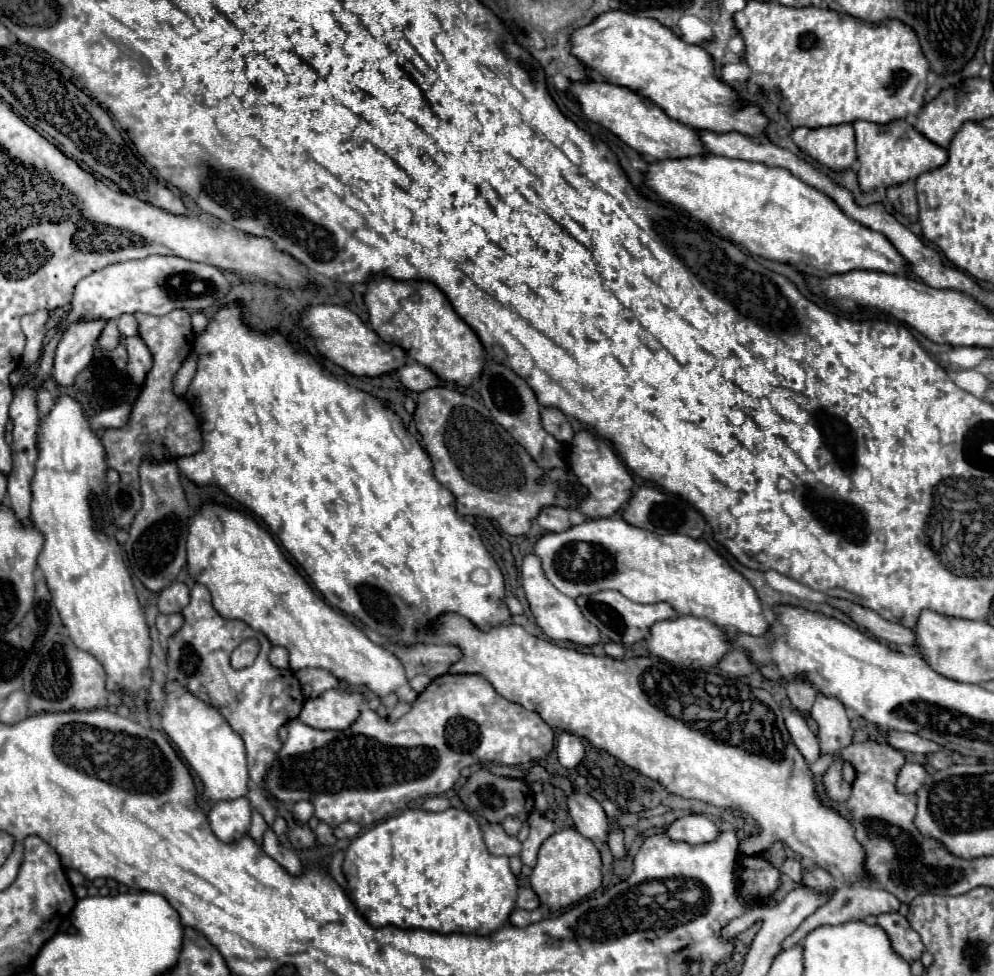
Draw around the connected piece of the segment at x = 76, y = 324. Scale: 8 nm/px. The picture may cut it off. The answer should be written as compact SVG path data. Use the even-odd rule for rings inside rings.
M81 319L65 323L55 351L53 375L61 385L73 385L75 377L91 363L105 319Z

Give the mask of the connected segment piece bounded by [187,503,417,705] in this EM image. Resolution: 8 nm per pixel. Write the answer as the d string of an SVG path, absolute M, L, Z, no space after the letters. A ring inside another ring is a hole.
M203 505L201 511L189 523L187 537L187 567L189 575L205 585L213 597L213 607L225 619L241 619L255 631L263 633L271 645L285 647L289 653L289 669L301 671L309 667L327 669L337 679L353 685L367 687L377 697L395 695L397 703L413 705L417 691L411 689L409 679L405 677L403 663L385 647L375 645L359 627L355 627L343 613L333 611L317 593L307 585L301 573L287 561L273 537L259 527L251 517L241 511L231 511L221 505Z

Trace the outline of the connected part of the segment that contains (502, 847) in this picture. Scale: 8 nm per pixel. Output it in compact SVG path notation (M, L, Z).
M483 823L481 825L483 831L483 839L487 849L493 855L505 855L505 857L513 857L521 853L521 843L517 837L511 837L503 831L503 827L499 823Z

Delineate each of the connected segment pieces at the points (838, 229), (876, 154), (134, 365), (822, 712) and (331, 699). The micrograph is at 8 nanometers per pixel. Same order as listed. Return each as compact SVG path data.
M703 153L695 157L651 161L645 173L645 185L655 191L663 201L681 207L693 219L709 225L719 235L735 245L745 247L751 255L759 255L779 263L805 263L811 269L825 273L847 273L853 269L873 269L883 273L909 271L907 261L897 253L897 249L885 239L885 235L863 227L861 223L849 219L825 193L805 185L793 173L781 167L765 167L763 163L729 159L713 153Z
M857 121L853 129L857 139L857 161L859 161L857 177L863 193L917 179L925 171L933 171L947 163L947 149L925 139L907 121L899 121L899 129Z
M139 335L127 337L125 347L129 351L129 363L125 371L134 385L141 386L152 367L152 355Z
M817 695L815 705L811 709L811 717L817 723L817 739L821 745L821 753L839 753L847 745L851 745L853 729L847 717L847 711L841 701Z
M331 689L315 699L305 699L299 721L315 729L347 729L359 715L363 697L359 693L343 693Z

